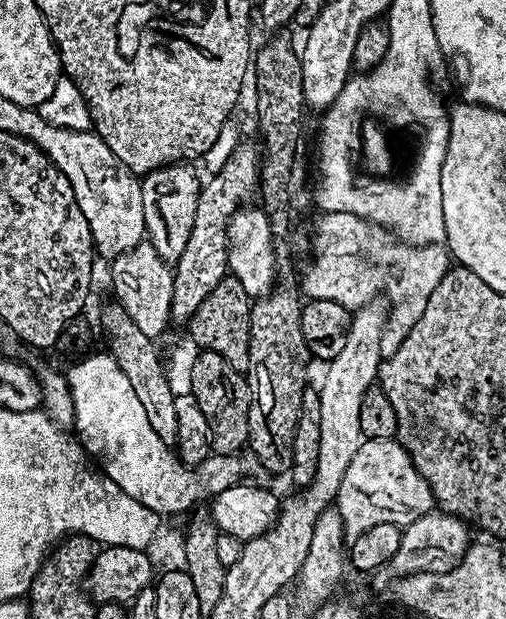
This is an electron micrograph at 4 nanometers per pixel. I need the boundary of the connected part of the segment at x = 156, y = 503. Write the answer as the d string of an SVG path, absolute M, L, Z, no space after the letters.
M94 353L73 361L76 363L66 370L70 396L74 400L74 434L83 446L85 454L99 467L105 478L114 480L114 484L118 484L118 488L122 488L126 496L138 500L138 504L146 504L146 508L150 508L155 514L163 515L164 510L186 509L188 502L194 501L199 496L199 488L192 486L190 475L184 474L180 478L180 473L188 473L185 472L184 463L171 447L162 444L162 440L158 440L158 432L150 428L150 420L146 420L146 411L134 393L126 372L118 368L111 354Z

